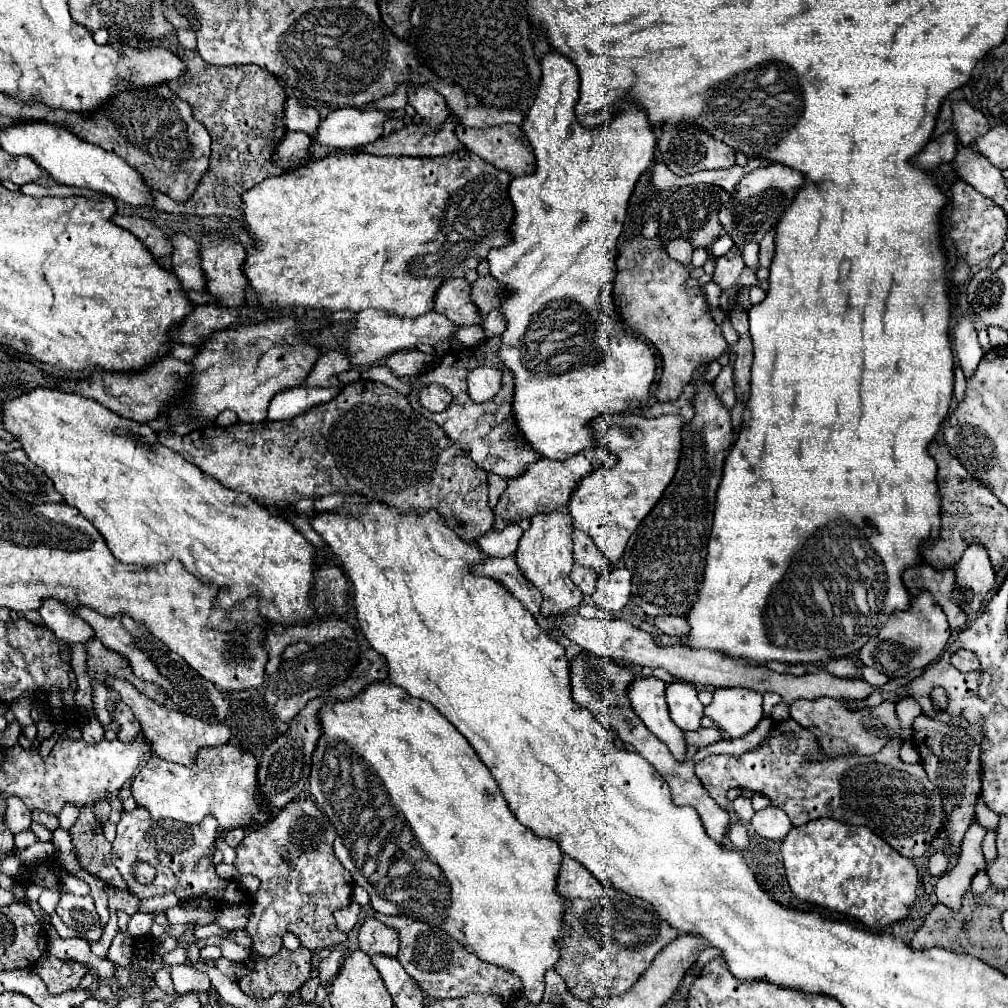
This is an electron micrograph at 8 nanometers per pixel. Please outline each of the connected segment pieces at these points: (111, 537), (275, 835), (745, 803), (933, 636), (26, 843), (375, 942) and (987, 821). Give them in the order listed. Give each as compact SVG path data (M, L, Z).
M43 386L7 400L1 406L1 420L5 430L21 442L27 458L47 472L63 500L69 506L75 506L103 534L117 560L153 566L177 558L201 582L219 588L227 586L215 600L217 608L229 610L233 604L255 594L259 596L259 614L265 614L271 622L289 626L315 616L311 604L315 548L289 520L269 514L265 506L241 492L225 488L213 476L207 476L205 472L201 476L197 466L163 446L149 424L123 418L97 400L81 394Z
M293 800L281 812L277 812L277 816L269 824L251 830L235 848L235 866L239 874L253 874L261 880L259 892L257 896L253 896L251 918L245 926L247 934L253 940L253 952L261 956L277 954L287 932L295 934L309 950L327 946L333 948L347 940L347 932L337 928L333 912L351 904L353 878L349 876L349 872L345 872L345 868L341 868L341 862L333 856L333 836L335 832L327 816L311 800Z
M735 798L735 800L733 800L733 810L735 810L735 814L737 814L743 822L747 822L747 820L753 816L753 812L755 812L749 798Z
M925 594L919 598L913 598L909 610L891 614L885 626L881 628L879 636L869 644L865 644L865 648L861 648L859 660L865 666L871 666L887 674L889 678L909 676L913 670L933 664L939 658L939 654L945 650L949 636L951 636L951 628L949 628L947 616L937 606L933 596Z
M29 830L29 832L21 832L21 834L15 834L15 848L29 848L37 842L37 836Z
M367 918L359 928L359 948L369 956L375 954L397 956L399 948L397 932L393 932L393 928L381 924L375 918Z
M981 796L977 798L977 804L975 804L975 816L977 816L977 822L979 822L985 830L993 830L993 832L997 830L999 816L983 804L983 798L981 798Z

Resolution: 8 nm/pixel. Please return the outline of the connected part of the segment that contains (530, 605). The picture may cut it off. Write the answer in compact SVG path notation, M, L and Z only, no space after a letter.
M487 556L481 564L475 564L471 568L471 572L477 576L487 576L487 578L497 580L513 598L521 600L521 604L529 612L533 612L535 606L541 606L543 596L541 596L539 588L535 588L523 576L523 572L519 570L519 566L515 562L515 556L505 556L505 558Z

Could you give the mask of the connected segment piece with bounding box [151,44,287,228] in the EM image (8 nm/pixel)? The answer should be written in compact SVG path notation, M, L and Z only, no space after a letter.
M177 44L177 56L189 70L181 80L173 80L169 88L191 106L195 120L207 128L211 136L211 160L195 194L187 202L179 204L155 190L151 208L173 214L231 218L245 228L247 224L241 216L243 192L269 176L283 174L283 168L273 164L273 152L287 130L283 124L283 104L287 94L279 80L259 66L211 66L201 60L195 50L187 50L181 44Z

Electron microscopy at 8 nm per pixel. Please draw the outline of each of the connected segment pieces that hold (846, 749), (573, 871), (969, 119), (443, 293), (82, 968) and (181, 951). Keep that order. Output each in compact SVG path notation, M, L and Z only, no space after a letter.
M821 698L821 700L797 700L791 704L791 718L817 734L829 734L829 736L815 736L821 744L825 744L825 752L819 756L833 758L843 754L877 754L889 740L899 738L905 740L905 734L901 730L899 718L895 714L895 704L883 702L875 708L861 708L861 710L847 710L839 700Z
M565 854L557 878L557 892L565 896L565 902L571 902L571 898L601 898L605 896L605 886L583 864Z
M959 100L953 104L953 128L959 134L961 144L969 146L979 136L989 132L989 122L981 112L975 112L975 108L969 106L965 100Z
M447 280L437 292L435 312L447 316L459 326L479 326L483 322L475 302L471 300L471 284L467 280Z
M45 954L37 962L37 974L43 978L49 994L57 996L67 990L75 990L81 978L87 974L87 966L73 960L59 960L51 954Z
M185 946L183 948L175 948L173 952L169 952L169 954L165 954L165 956L161 956L161 960L165 962L165 964L185 964Z

